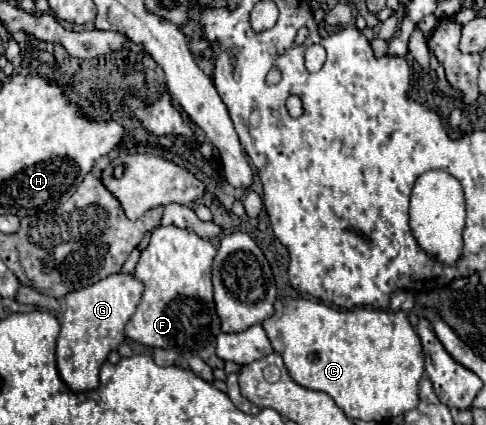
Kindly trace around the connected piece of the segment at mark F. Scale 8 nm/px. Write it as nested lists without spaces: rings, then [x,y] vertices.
[[[174,226],[156,228],[134,270],[134,276],[144,284],[144,294],[124,334],[144,346],[158,346],[178,354],[196,354],[208,344],[214,344],[216,336],[222,332],[210,272],[214,256],[216,246],[194,232]]]

